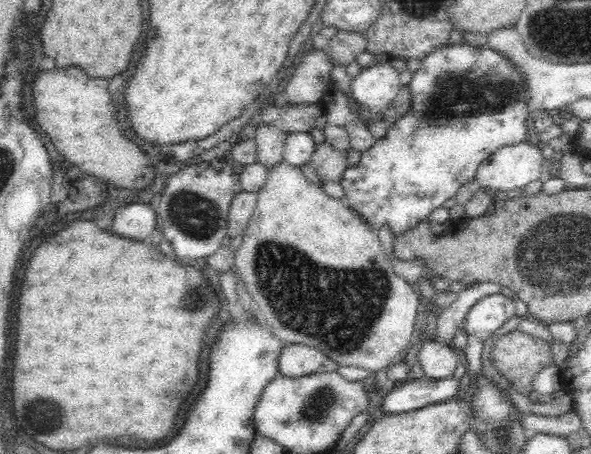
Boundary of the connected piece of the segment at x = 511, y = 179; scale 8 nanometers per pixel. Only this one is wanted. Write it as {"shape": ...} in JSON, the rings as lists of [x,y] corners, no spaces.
{"shape":[[[524,139],[496,149],[479,164],[475,178],[482,189],[489,188],[495,193],[524,188],[531,181],[539,180],[543,159],[541,145]]]}

